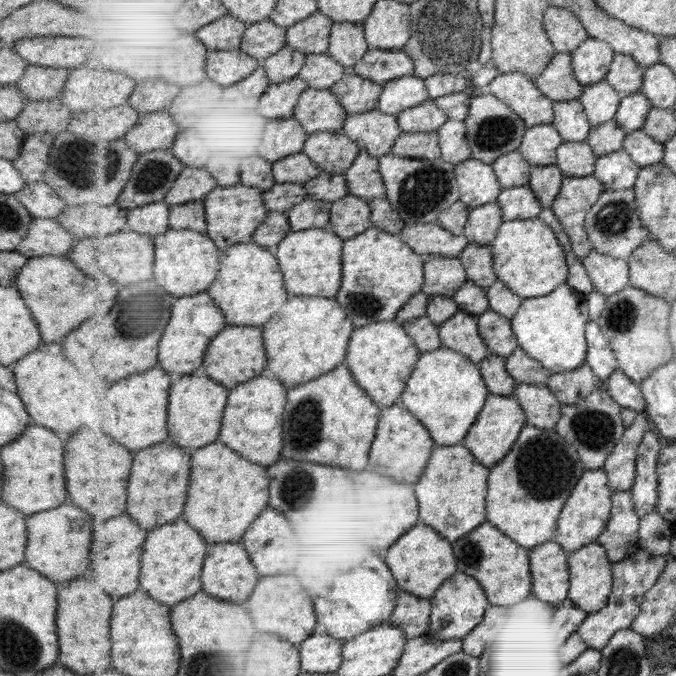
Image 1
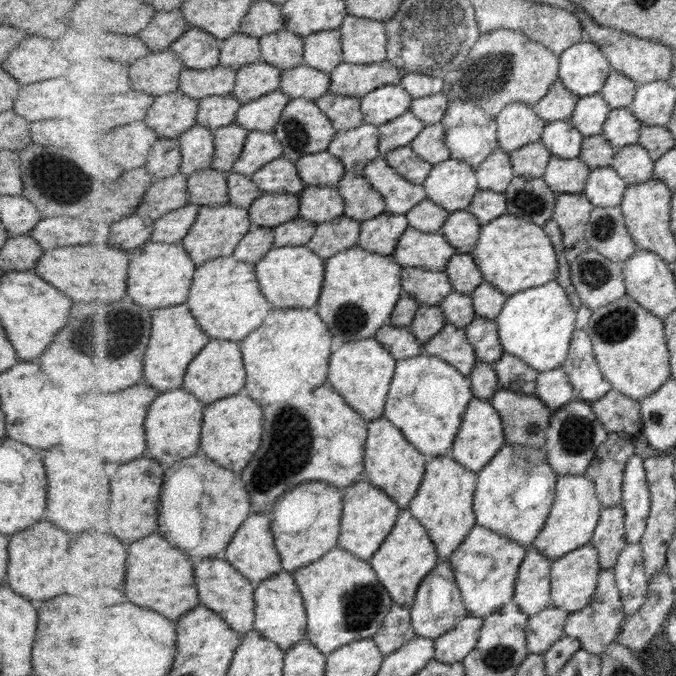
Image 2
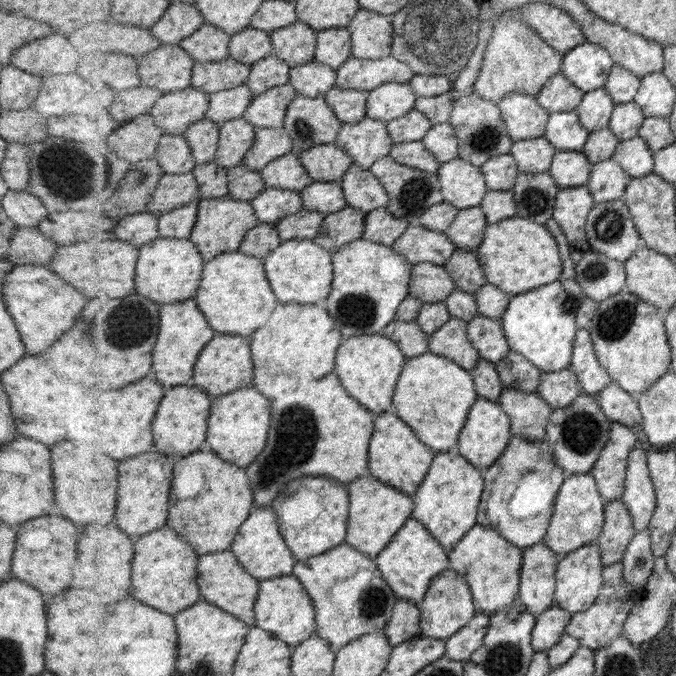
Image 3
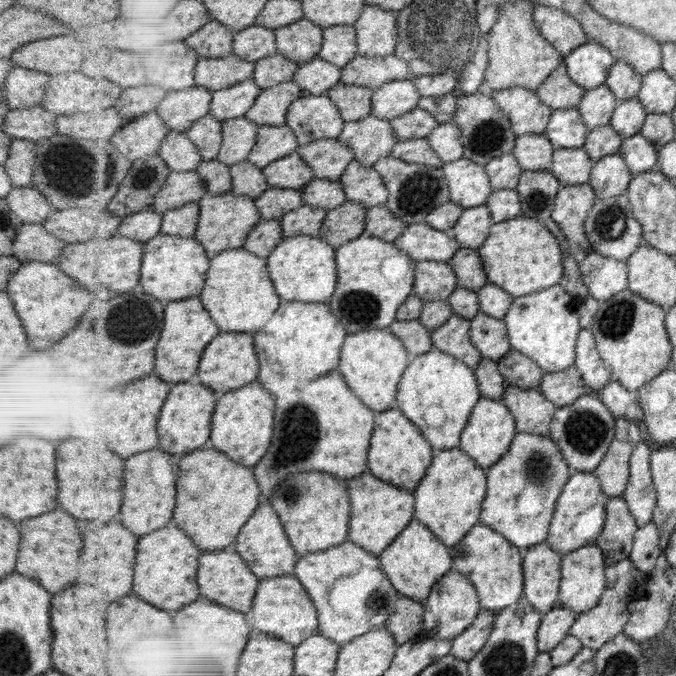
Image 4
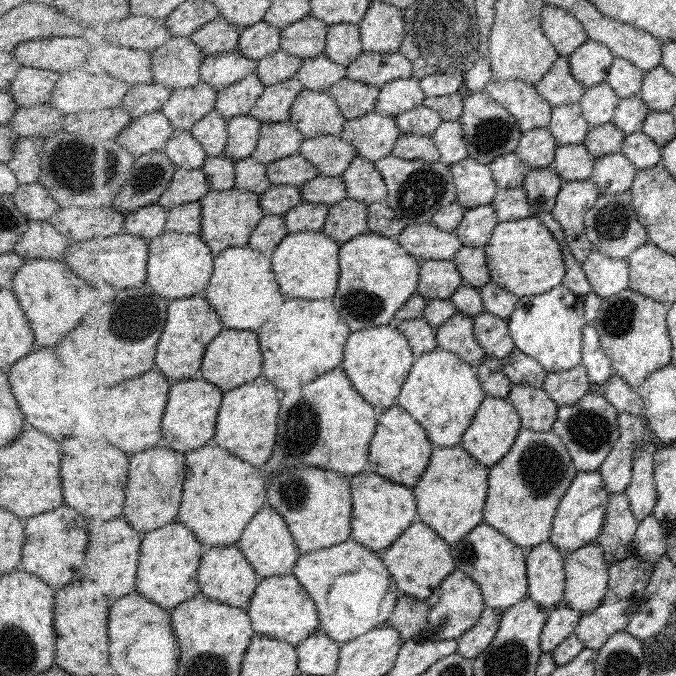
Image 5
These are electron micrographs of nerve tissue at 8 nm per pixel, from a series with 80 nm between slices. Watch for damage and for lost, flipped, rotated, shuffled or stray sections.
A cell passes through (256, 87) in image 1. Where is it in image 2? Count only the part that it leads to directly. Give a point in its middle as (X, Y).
(220, 111)

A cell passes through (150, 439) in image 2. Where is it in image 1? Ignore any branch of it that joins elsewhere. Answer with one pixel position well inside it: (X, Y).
(197, 407)

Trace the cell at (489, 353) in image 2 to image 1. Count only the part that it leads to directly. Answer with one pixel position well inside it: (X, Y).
(498, 330)

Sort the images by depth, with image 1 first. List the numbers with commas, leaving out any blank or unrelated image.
1, 5, 4, 3, 2

